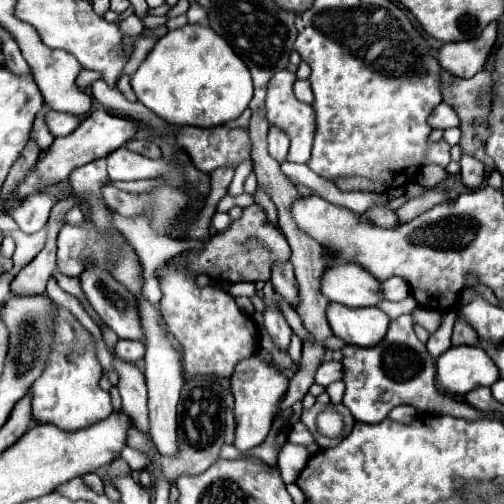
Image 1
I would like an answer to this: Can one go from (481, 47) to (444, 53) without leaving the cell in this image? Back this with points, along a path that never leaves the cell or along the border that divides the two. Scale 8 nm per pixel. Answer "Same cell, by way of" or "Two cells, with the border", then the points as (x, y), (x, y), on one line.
Same cell, by way of (466, 53)

